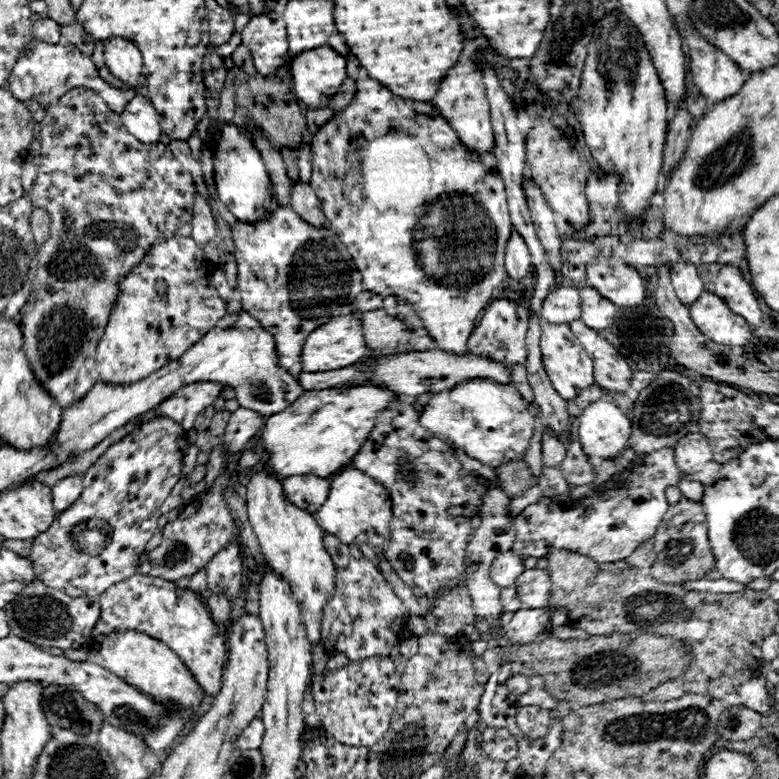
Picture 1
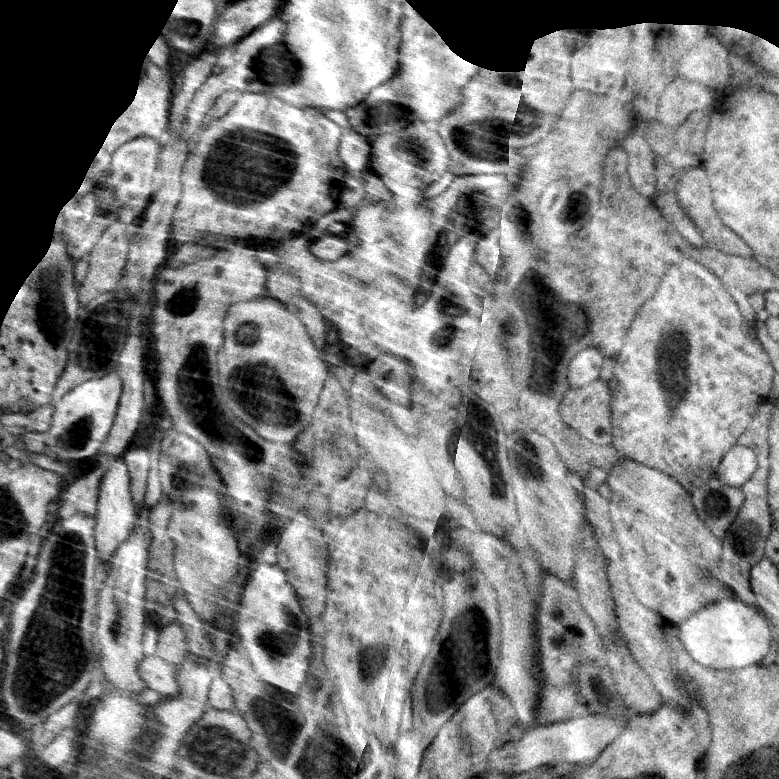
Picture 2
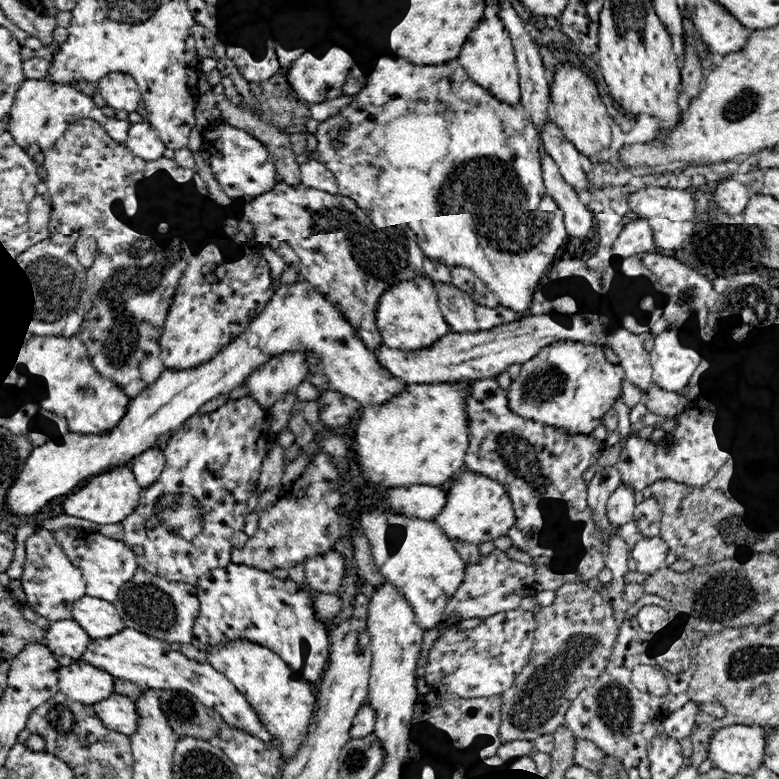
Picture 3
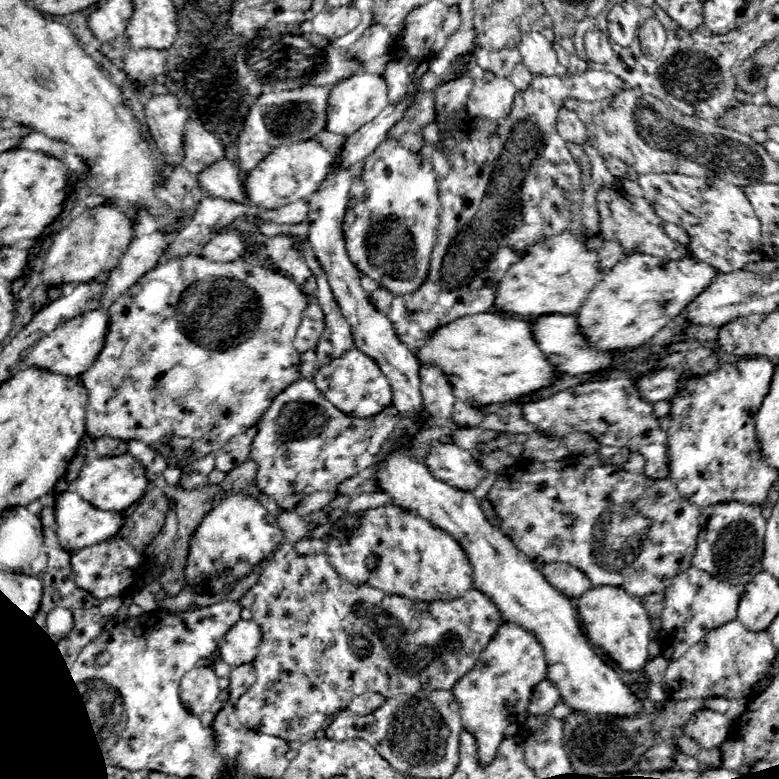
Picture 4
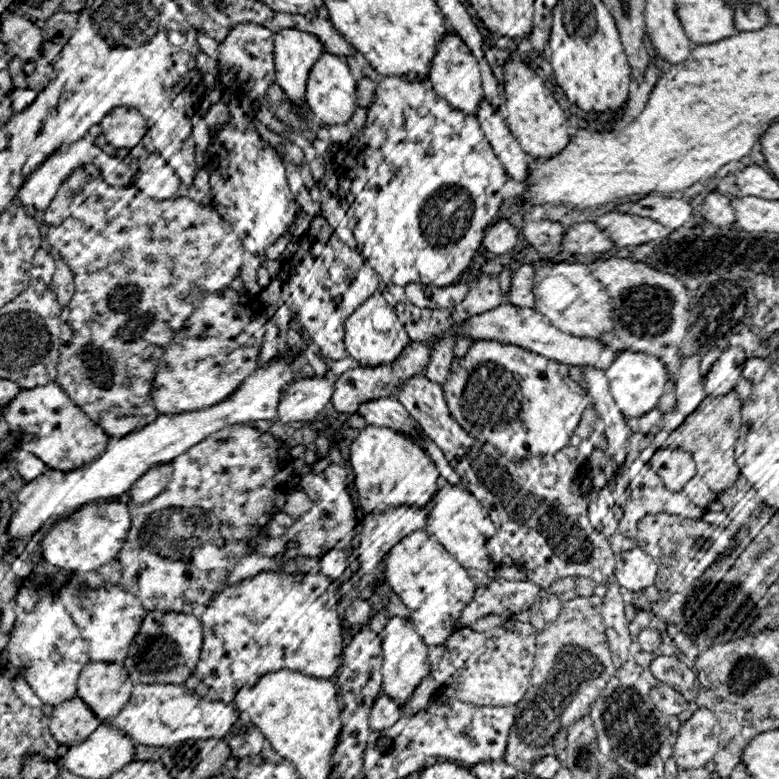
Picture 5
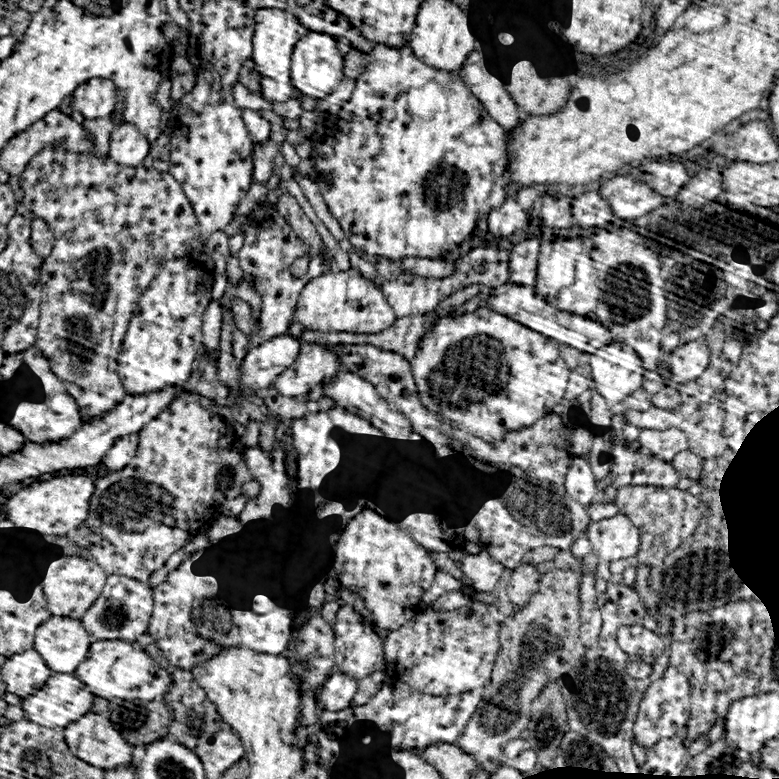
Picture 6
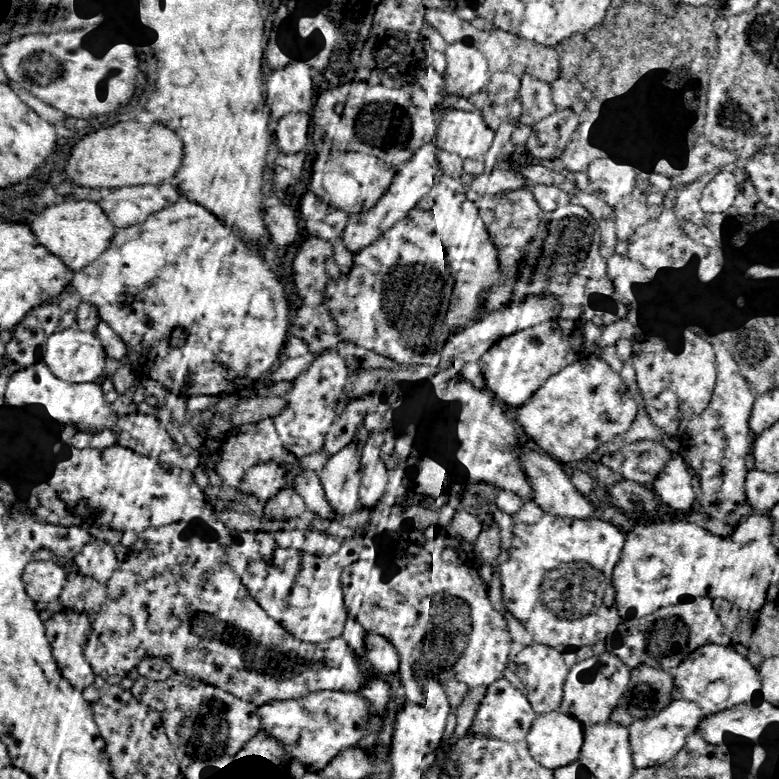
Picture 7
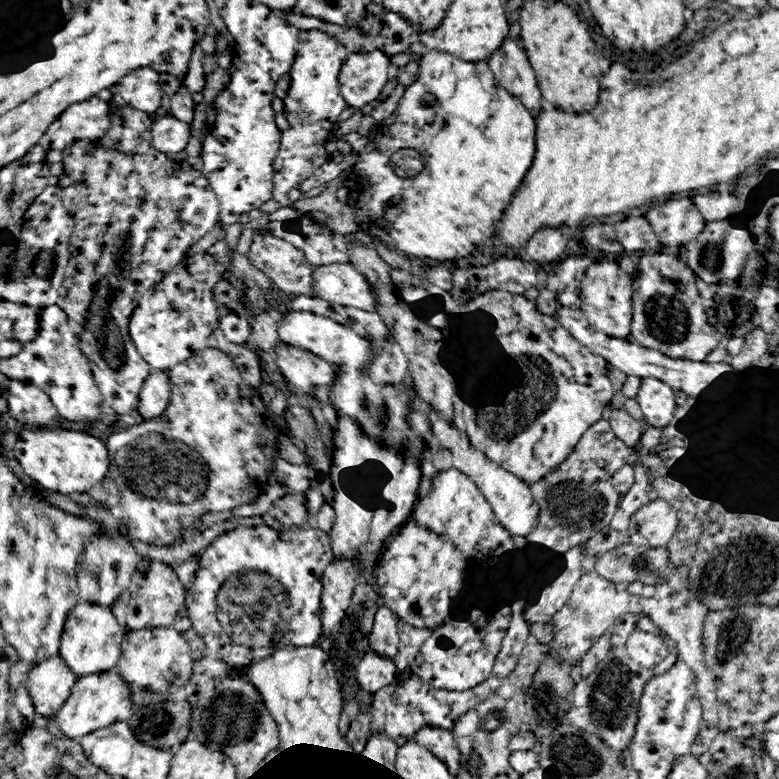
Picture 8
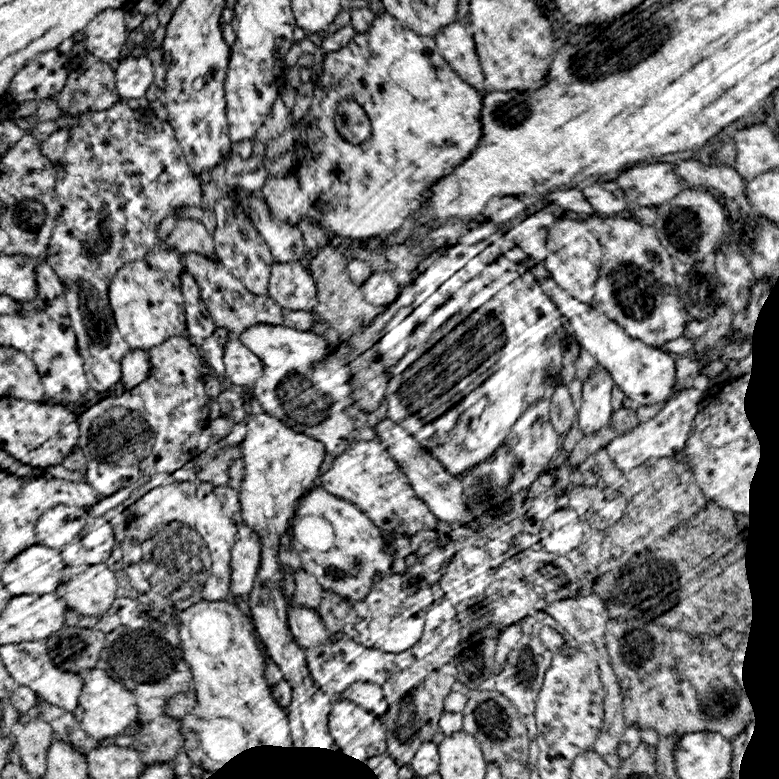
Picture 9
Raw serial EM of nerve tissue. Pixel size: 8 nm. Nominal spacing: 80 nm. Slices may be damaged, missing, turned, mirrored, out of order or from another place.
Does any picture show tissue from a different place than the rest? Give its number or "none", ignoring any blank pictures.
2

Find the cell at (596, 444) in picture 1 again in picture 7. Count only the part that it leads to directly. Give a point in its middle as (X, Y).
(462, 132)

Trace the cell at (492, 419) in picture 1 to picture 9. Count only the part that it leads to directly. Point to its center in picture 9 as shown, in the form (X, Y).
(487, 319)

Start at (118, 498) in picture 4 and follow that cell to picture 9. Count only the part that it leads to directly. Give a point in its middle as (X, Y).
(316, 4)

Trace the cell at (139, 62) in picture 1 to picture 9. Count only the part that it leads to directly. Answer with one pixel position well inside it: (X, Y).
(106, 37)

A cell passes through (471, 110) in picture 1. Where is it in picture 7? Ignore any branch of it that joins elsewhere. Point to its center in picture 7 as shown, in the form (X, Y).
(78, 231)

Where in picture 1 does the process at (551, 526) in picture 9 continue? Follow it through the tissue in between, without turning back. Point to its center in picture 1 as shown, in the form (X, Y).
(528, 624)

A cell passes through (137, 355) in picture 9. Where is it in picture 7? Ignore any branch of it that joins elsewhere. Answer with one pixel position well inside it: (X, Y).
(380, 653)

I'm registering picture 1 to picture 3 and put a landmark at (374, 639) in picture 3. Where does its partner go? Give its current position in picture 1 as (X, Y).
(267, 648)

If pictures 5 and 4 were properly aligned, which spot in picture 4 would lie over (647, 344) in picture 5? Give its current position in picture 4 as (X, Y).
(327, 106)

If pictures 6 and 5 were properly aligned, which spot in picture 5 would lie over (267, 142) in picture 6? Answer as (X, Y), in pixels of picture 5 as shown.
(298, 174)

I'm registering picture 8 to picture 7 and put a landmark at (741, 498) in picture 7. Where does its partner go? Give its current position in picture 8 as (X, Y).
(368, 744)

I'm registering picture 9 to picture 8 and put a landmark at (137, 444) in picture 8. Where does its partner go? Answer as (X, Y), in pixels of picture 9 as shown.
(107, 417)

